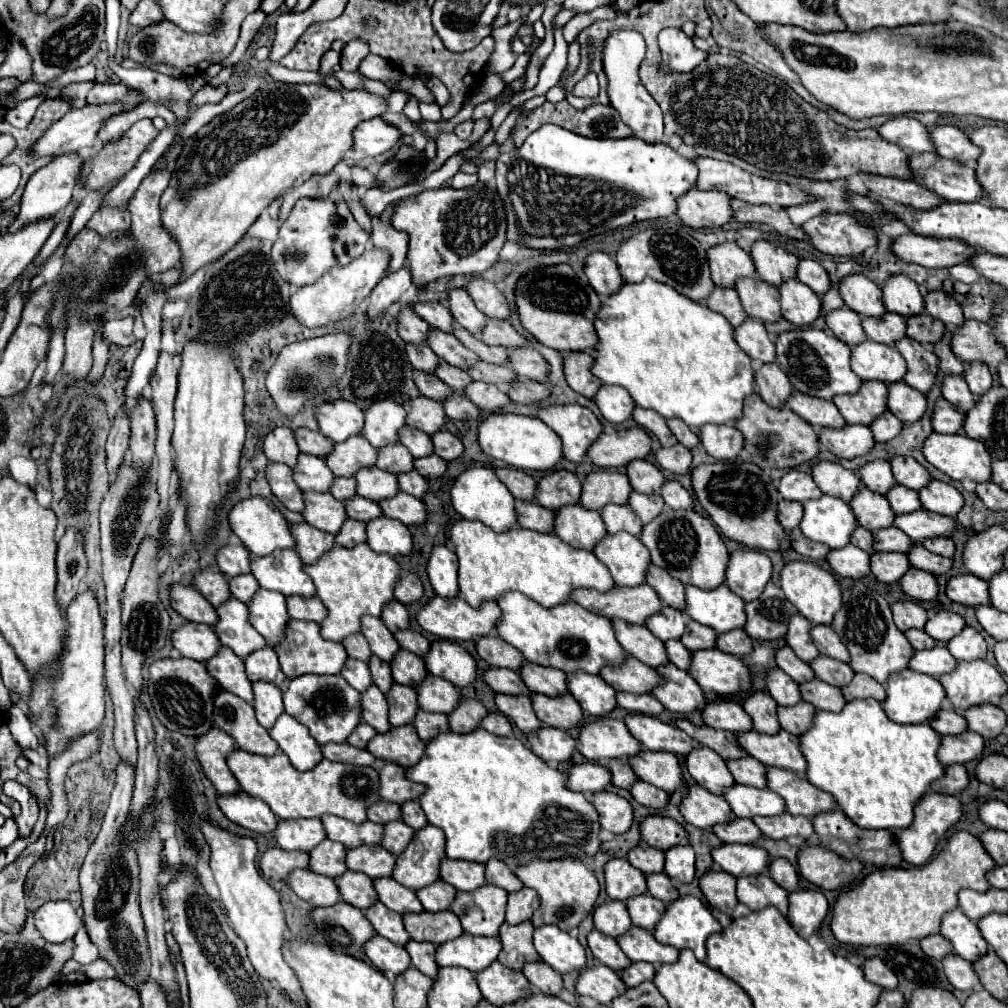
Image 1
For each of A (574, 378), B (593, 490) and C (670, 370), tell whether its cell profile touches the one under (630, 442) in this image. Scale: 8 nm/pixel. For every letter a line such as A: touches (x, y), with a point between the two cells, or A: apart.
A: apart
B: touches (611, 469)
C: apart

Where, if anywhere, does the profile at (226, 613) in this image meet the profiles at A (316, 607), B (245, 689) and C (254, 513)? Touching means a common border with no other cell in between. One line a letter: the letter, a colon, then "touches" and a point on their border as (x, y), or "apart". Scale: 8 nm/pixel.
A: apart
B: touches (233, 651)
C: apart

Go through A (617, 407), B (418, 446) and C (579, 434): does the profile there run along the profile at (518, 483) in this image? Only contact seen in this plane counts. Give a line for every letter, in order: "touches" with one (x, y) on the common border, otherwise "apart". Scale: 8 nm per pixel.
A: apart
B: apart
C: apart

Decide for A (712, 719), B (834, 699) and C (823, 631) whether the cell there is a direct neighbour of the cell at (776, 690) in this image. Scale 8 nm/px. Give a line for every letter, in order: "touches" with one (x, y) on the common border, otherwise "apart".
A: apart
B: touches (800, 692)
C: apart

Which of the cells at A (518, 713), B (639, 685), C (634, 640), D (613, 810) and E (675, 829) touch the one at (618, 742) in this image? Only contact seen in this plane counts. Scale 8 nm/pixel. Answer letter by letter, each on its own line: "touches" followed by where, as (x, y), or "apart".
A: apart
B: apart
C: apart
D: apart
E: apart

